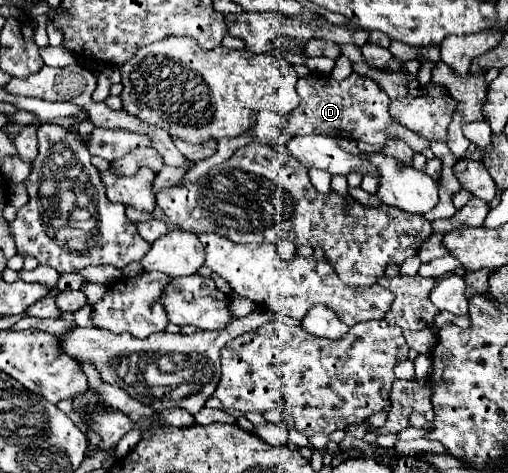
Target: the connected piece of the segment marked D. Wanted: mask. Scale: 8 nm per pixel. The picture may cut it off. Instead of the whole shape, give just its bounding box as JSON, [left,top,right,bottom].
[246,72,430,153]

